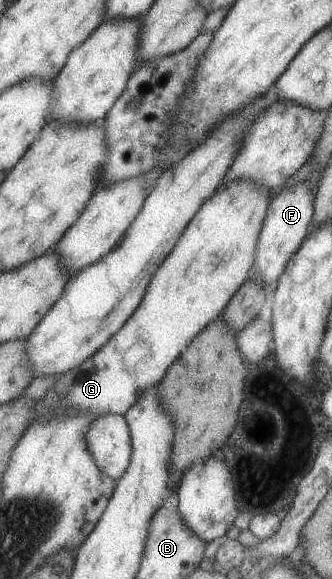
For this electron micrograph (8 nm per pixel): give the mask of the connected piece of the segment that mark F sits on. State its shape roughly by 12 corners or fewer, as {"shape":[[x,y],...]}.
{"shape":[[304,182],[271,199],[258,235],[253,277],[266,291],[313,226]]}

